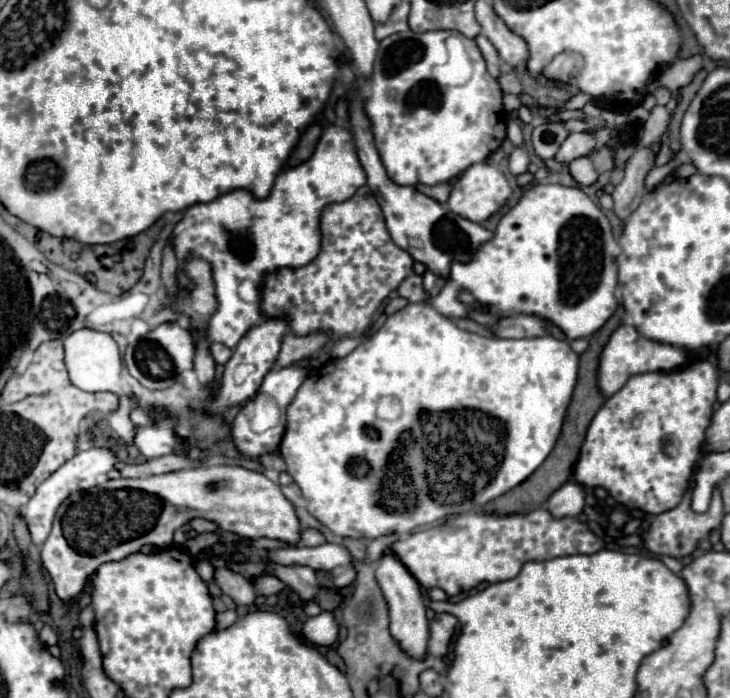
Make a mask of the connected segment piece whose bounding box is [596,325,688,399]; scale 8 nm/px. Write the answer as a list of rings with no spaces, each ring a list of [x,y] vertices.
[[[620,325],[604,345],[598,361],[598,389],[602,389],[602,395],[608,399],[612,397],[630,375],[636,373],[648,373],[648,371],[674,371],[682,367],[688,361],[688,353],[684,349],[656,343],[650,339],[644,339],[632,325]]]

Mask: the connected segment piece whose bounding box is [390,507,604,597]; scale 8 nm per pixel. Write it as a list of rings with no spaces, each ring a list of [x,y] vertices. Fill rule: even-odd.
[[[544,507],[528,515],[492,515],[492,513],[466,513],[456,519],[432,527],[426,531],[412,533],[392,543],[390,551],[398,557],[406,569],[426,589],[440,587],[450,597],[468,593],[482,581],[498,583],[514,579],[526,561],[546,561],[562,555],[596,553],[604,549],[598,539],[584,523],[574,517],[554,519]]]

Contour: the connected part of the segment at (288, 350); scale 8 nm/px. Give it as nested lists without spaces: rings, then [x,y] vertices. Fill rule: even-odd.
[[[286,333],[286,337],[282,337],[282,349],[278,353],[278,361],[276,365],[278,367],[286,367],[286,365],[292,365],[296,361],[302,361],[302,359],[308,359],[312,357],[316,351],[320,351],[326,341],[330,337],[326,333],[310,333],[306,337],[298,337],[294,333]]]

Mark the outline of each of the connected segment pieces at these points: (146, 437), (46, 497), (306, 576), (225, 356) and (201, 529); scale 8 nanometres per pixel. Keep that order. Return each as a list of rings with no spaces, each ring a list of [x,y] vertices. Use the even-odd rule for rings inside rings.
[[[156,411],[152,415],[156,419],[156,427],[138,429],[136,439],[134,439],[138,451],[142,451],[142,455],[146,459],[168,455],[174,451],[174,447],[178,443],[176,435],[174,435],[174,421],[170,417],[158,417]]]
[[[92,447],[88,451],[82,451],[78,453],[76,457],[72,457],[70,461],[66,461],[56,473],[52,473],[34,493],[34,497],[20,509],[22,517],[26,519],[28,523],[28,529],[30,529],[30,535],[32,535],[32,545],[34,547],[40,547],[46,537],[50,535],[50,529],[52,529],[52,521],[54,521],[54,515],[56,515],[56,509],[58,505],[74,491],[86,491],[94,485],[98,485],[106,475],[108,471],[114,469],[114,465],[118,463],[118,453],[112,449],[112,447]]]
[[[268,563],[272,573],[284,583],[288,585],[292,591],[296,591],[304,601],[306,601],[306,613],[308,615],[318,615],[322,609],[318,607],[318,603],[314,601],[320,583],[316,579],[314,569],[304,567],[304,565],[278,565],[278,563]]]
[[[212,343],[210,353],[212,353],[216,363],[226,363],[230,359],[230,355],[232,355],[232,351],[226,345],[220,345],[220,343]]]
[[[192,519],[190,527],[196,533],[220,533],[220,527],[214,521],[206,521],[206,519]]]

